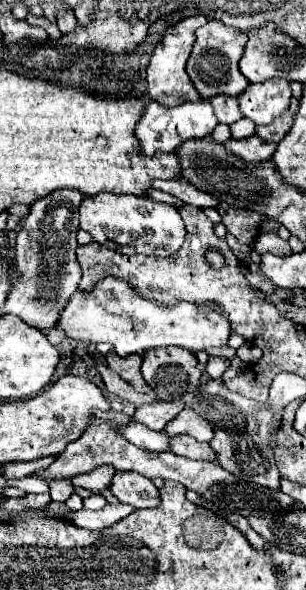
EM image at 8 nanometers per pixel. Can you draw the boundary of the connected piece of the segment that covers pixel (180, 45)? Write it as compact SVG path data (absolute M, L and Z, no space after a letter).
M190 16L178 24L174 24L172 28L166 30L164 38L156 44L152 60L148 64L148 96L152 100L156 100L162 106L178 106L182 102L200 102L202 96L198 94L198 90L194 88L190 76L186 74L186 60L190 56L192 44L194 44L194 32L196 28L204 26L208 22L206 16Z

